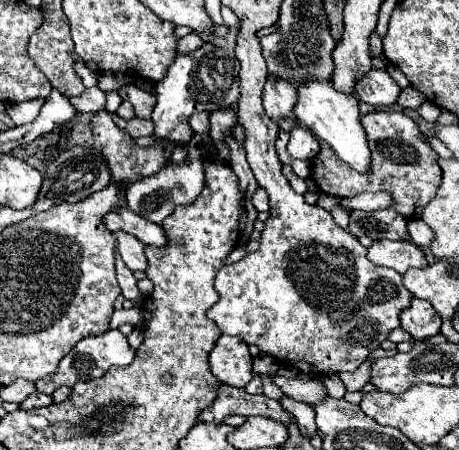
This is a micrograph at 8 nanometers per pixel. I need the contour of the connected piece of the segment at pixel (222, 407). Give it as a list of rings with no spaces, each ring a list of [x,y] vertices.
[[[221,385],[217,401],[201,413],[201,421],[223,421],[227,415],[261,415],[279,421],[285,427],[295,423],[295,417],[283,411],[275,399],[265,395],[249,395],[245,389]]]

